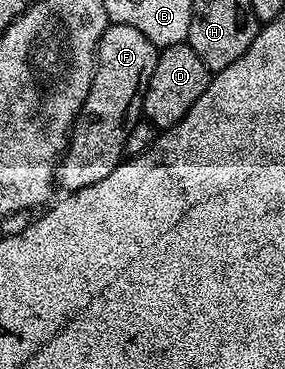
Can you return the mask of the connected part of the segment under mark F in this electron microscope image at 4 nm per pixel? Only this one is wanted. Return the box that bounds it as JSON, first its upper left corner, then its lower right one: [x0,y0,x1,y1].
[55,23,158,193]

